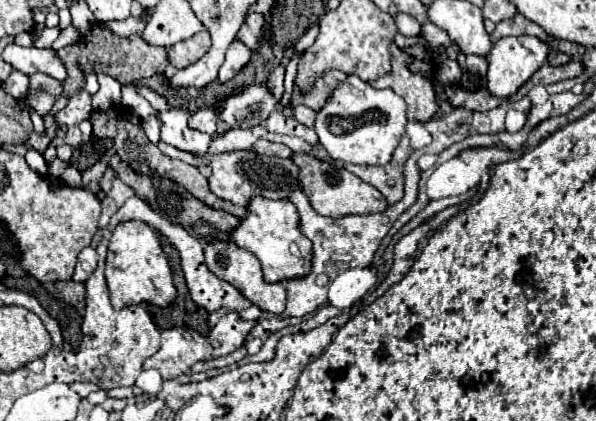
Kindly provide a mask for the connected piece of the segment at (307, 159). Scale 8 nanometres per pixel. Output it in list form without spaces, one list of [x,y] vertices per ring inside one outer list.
[[[295,154],[293,156],[295,164],[301,168],[299,180],[303,184],[303,192],[307,194],[311,206],[321,214],[329,218],[341,218],[349,214],[375,214],[387,210],[387,200],[385,196],[373,188],[371,184],[363,182],[355,174],[347,172],[345,168],[337,168],[331,162],[323,162],[311,154]]]

